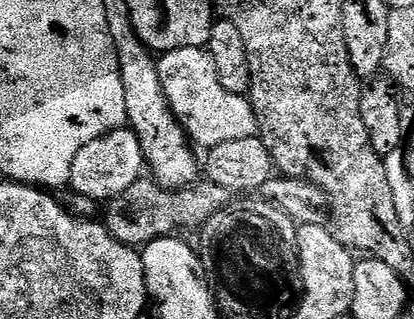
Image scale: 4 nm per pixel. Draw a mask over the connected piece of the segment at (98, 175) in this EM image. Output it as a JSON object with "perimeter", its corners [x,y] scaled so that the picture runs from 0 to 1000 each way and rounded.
{"perimeter":[[[312,398],[278,401],[242,433],[213,445],[174,508],[169,577],[176,599],[193,614],[215,614],[229,633],[263,633],[285,618],[331,564],[345,561],[355,524],[348,483],[341,476],[331,420]]]}

